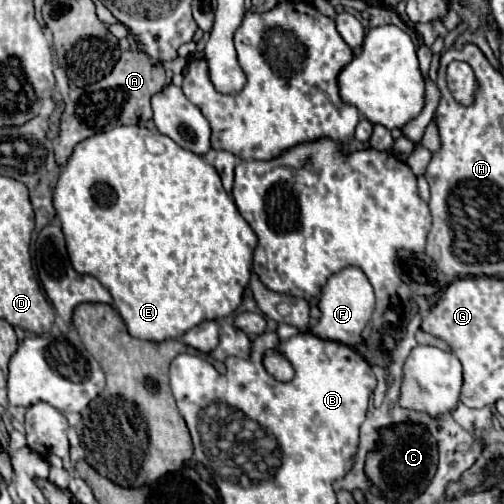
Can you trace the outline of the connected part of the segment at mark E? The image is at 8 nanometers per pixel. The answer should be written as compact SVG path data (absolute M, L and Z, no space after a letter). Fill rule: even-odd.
M117 126L109 132L95 134L83 140L81 144L77 144L77 148L73 150L69 162L65 164L59 176L59 182L53 194L53 204L57 210L57 218L61 220L61 228L65 234L67 252L69 252L73 268L79 274L95 276L109 290L109 294L113 296L113 304L117 312L121 314L121 318L125 320L125 326L131 336L141 340L151 340L151 342L163 342L171 338L181 338L189 328L201 324L201 320L221 320L231 316L237 310L237 306L243 302L243 292L249 286L249 276L253 266L253 248L257 248L257 234L253 232L253 228L249 228L249 224L245 224L243 216L237 212L233 198L225 192L221 178L211 164L207 164L201 156L185 148L179 148L171 138L163 134L155 134L155 132L153 132L153 138L157 138L165 146L165 150L161 154L151 154L145 142L149 134L151 132L141 126Z

